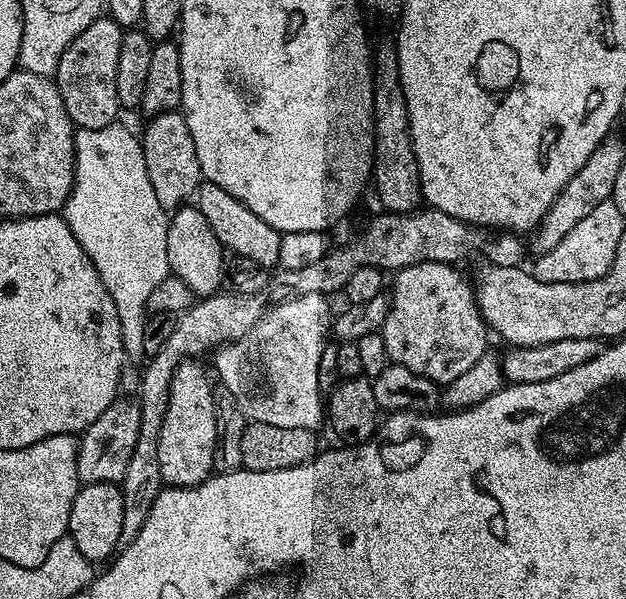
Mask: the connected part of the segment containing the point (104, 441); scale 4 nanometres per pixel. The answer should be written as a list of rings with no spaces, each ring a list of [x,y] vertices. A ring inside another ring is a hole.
[[[117,396],[79,435],[76,447],[78,460],[78,476],[81,483],[98,484],[99,482],[123,483],[126,476],[126,464],[130,464],[130,456],[134,456],[134,444],[138,444],[138,428],[142,424],[142,412],[139,401],[135,397]]]

